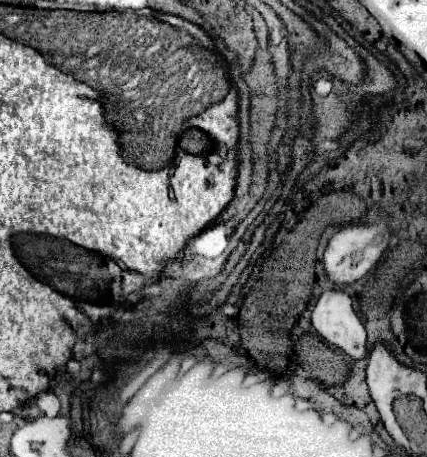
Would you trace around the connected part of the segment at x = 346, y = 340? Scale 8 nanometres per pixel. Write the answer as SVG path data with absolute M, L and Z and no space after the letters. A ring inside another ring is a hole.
M332 287L324 291L312 309L312 327L334 347L342 349L352 359L362 359L366 355L366 329L352 305L352 293L346 287Z

